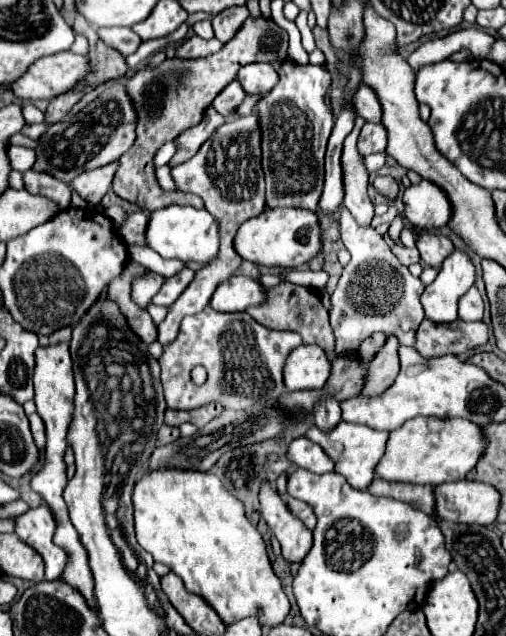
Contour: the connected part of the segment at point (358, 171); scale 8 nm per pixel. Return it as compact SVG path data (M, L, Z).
M357 116L355 127L345 139L345 147L343 147L343 181L345 181L345 207L351 211L351 215L355 217L355 221L361 227L369 227L373 217L375 217L375 207L371 203L371 199L367 197L367 185L369 185L369 177L367 171L363 167L363 157L357 151L357 137L365 120Z

